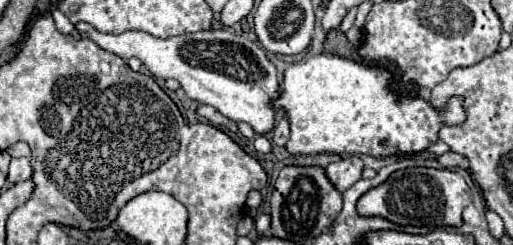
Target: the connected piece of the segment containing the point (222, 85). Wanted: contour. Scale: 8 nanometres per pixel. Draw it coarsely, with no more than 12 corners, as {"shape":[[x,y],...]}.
{"shape":[[229,30],[83,38],[175,78],[255,134],[275,128],[277,68]]}

